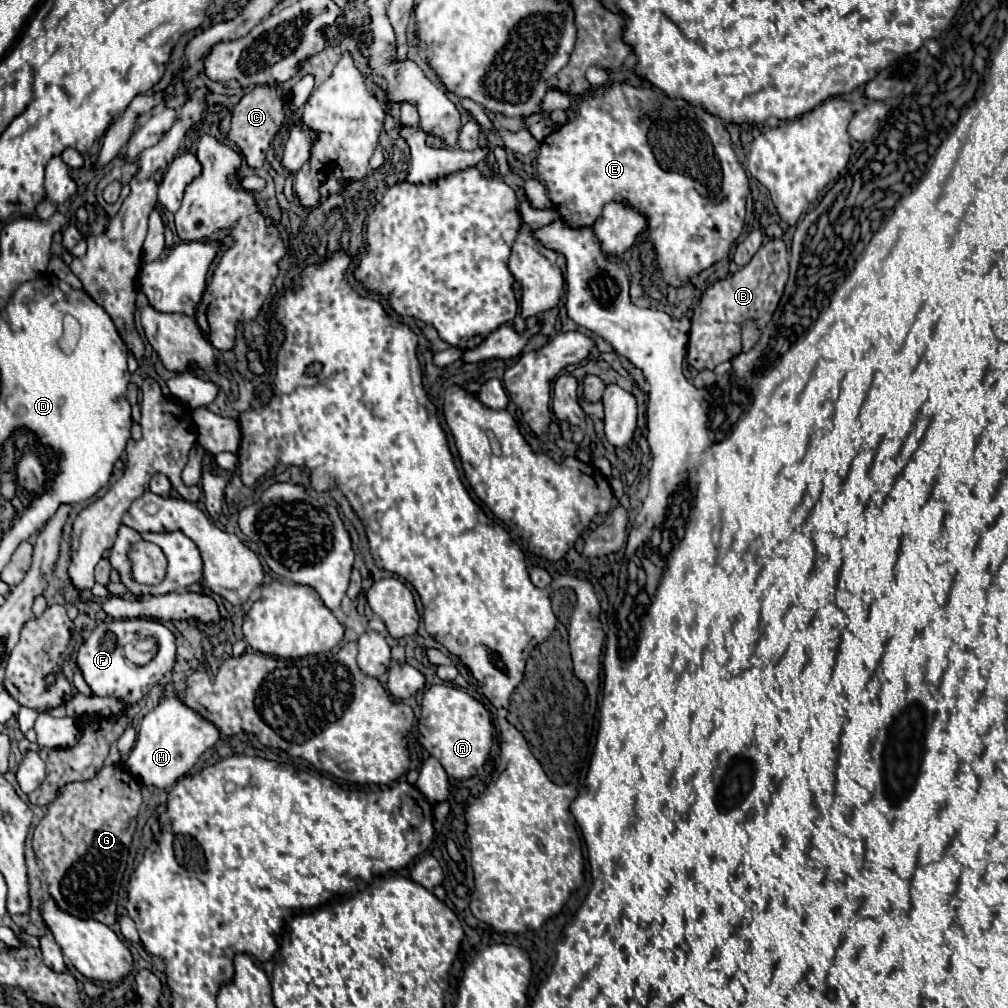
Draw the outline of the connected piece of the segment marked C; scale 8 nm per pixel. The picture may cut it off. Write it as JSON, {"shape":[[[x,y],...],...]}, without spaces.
{"shape":[[[257,87],[243,95],[243,99],[233,109],[231,119],[231,131],[229,139],[237,143],[241,155],[245,157],[249,167],[261,167],[265,161],[265,151],[269,143],[273,141],[275,133],[279,131],[279,125],[283,123],[283,99],[273,87]]]}

